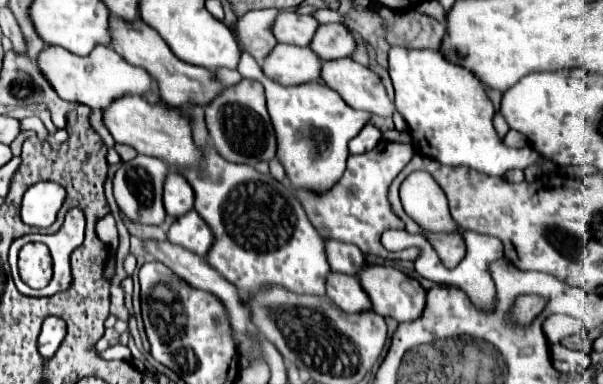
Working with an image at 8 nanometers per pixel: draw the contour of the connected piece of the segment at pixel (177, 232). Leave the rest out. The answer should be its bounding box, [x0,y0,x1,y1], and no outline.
[168,209,214,259]

